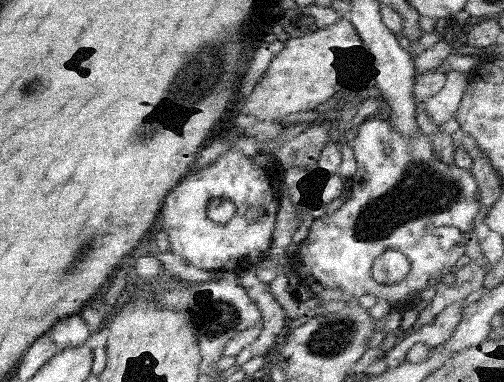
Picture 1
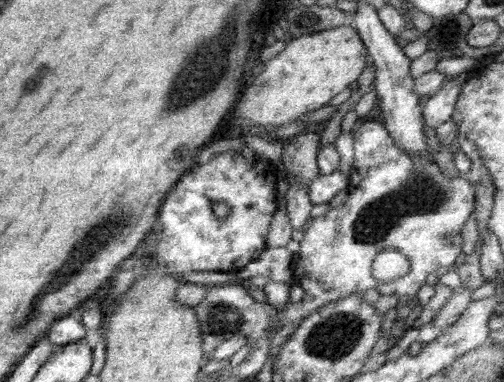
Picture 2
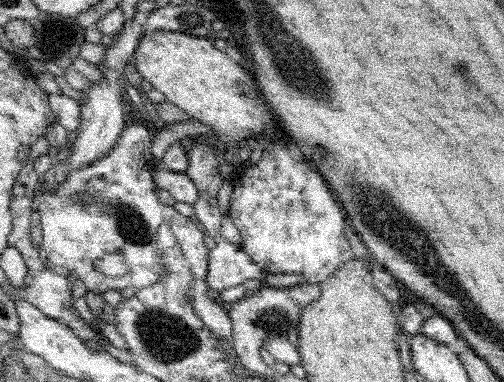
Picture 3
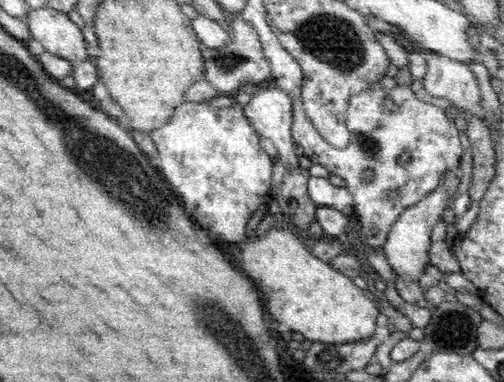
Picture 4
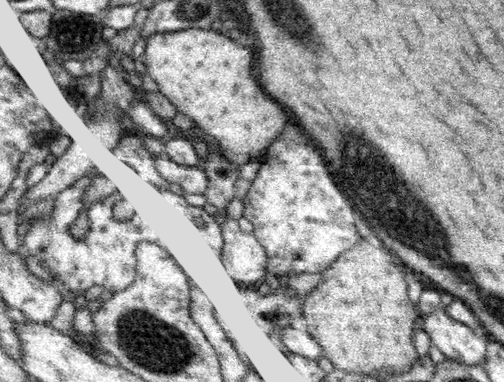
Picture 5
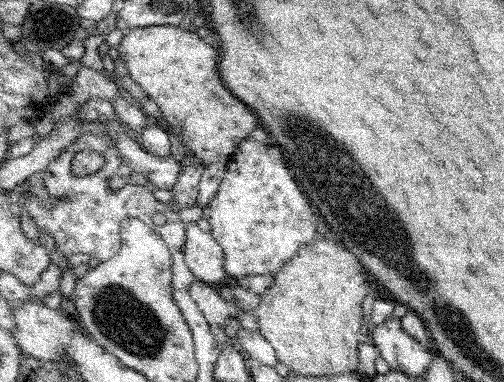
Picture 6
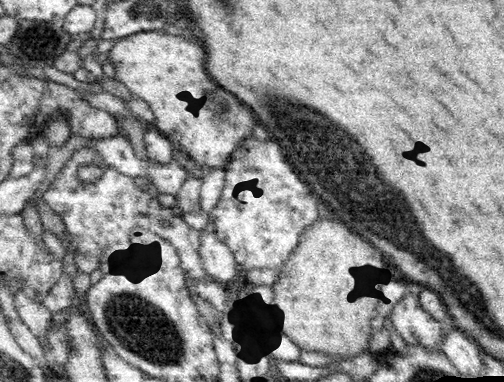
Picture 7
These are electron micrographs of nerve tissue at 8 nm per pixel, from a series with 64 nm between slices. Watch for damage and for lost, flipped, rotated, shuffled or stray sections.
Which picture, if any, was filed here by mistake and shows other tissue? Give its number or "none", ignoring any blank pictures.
none

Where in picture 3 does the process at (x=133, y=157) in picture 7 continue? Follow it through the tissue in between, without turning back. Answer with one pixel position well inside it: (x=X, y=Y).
(x=182, y=188)

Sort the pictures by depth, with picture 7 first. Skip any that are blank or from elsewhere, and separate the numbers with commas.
7, 6, 5, 4, 3, 2, 1

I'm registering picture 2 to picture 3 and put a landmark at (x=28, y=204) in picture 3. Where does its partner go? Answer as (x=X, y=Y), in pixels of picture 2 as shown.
(x=475, y=204)

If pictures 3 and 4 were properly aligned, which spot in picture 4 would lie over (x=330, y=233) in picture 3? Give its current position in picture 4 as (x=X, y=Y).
(x=172, y=154)

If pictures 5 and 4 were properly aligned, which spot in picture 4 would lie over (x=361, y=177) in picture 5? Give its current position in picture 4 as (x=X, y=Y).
(x=154, y=202)

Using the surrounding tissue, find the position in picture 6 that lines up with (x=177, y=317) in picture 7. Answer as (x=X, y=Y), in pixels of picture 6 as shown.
(x=162, y=314)

